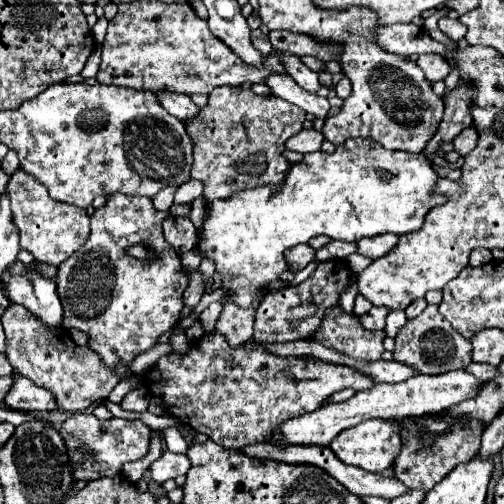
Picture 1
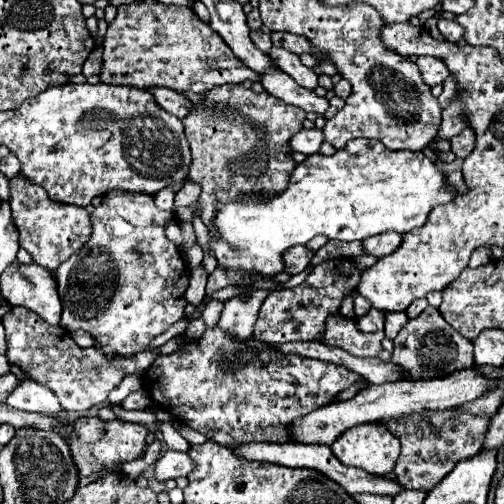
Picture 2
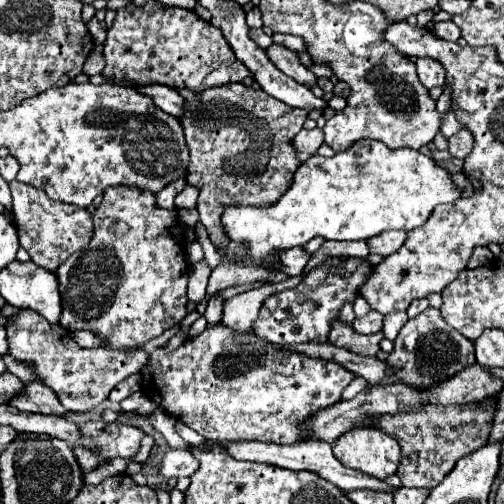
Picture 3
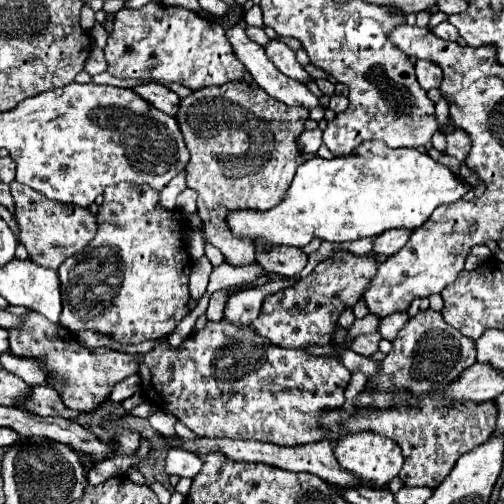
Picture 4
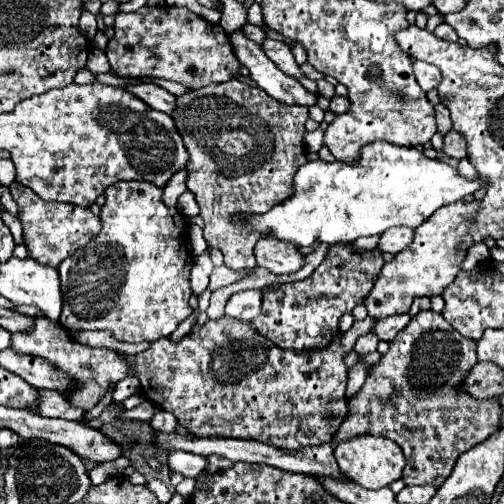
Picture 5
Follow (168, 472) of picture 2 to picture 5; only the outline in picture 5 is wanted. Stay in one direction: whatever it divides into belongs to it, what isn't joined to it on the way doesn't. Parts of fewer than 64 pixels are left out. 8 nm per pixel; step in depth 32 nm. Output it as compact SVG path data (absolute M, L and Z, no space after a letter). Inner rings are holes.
M170 452L168 454L168 468L188 478L198 478L200 474L204 474L206 466L208 466L208 460L200 454L192 454L192 452Z

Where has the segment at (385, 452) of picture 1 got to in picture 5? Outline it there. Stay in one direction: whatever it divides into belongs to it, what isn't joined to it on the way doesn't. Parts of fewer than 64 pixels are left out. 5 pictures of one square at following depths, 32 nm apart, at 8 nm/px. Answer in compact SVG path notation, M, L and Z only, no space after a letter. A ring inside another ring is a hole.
M356 436L352 440L346 440L344 444L336 444L334 458L340 466L340 472L350 478L352 482L376 490L390 486L392 482L402 478L402 470L406 466L406 458L400 450L400 446L392 440L386 440L382 436Z

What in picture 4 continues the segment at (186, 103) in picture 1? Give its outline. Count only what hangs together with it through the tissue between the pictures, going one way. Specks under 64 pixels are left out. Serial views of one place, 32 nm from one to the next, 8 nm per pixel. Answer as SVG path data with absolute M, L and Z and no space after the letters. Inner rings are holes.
M146 82L146 84L138 84L132 88L140 98L144 98L150 106L174 116L176 114L176 104L180 104L180 98L170 92L168 88L154 84L154 82Z

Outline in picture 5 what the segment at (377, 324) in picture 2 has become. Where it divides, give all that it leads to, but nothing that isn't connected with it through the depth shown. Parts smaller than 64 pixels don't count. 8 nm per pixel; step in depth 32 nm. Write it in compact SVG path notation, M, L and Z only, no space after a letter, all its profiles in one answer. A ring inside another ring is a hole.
M230 316L220 320L206 320L204 326L194 324L192 330L180 340L160 338L140 354L122 354L128 362L132 376L140 380L144 396L160 404L162 410L172 412L178 424L196 436L228 436L242 440L258 440L280 450L300 450L306 446L320 446L334 440L336 430L346 418L346 380L348 368L344 358L353 350L356 340L372 330L374 320L366 318L354 322L354 326L334 338L328 348L316 352L284 352L276 348L266 336L262 336L250 322L242 322Z

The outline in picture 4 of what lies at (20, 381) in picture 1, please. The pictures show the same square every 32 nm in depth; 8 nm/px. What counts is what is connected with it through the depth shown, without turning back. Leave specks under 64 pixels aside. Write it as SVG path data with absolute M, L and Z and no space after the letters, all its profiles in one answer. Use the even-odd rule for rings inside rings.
M32 388L32 404L24 404L24 408L42 414L42 416L62 416L62 418L78 418L80 412L68 410L62 402L60 394L54 388Z

